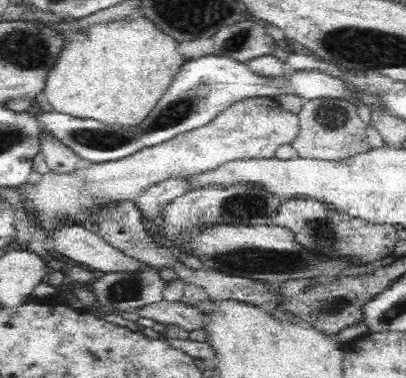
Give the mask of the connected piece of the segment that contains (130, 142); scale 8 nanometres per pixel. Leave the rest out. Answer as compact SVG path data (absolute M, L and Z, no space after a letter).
M211 55L200 58L199 60L189 61L188 64L184 66L184 69L181 69L181 72L173 79L173 82L169 85L165 94L157 101L157 104L153 106L151 112L140 122L130 124L117 124L116 122L105 123L95 118L74 117L70 114L63 114L57 111L45 113L40 120L54 132L57 138L60 138L63 144L72 148L81 158L89 160L92 163L106 163L121 160L145 148L167 142L177 135L195 130L200 126L205 126L205 123L209 122L213 116L217 116L221 110L225 110L229 104L233 104L233 102L237 102L237 100L243 100L243 98L249 98L249 96L275 97L276 95L287 92L294 93L300 96L301 99L315 98L315 96L338 96L339 98L351 98L357 103L358 98L361 97L364 99L364 102L369 101L369 106L370 103L372 103L372 99L368 99L364 95L354 95L351 93L343 81L325 76L317 71L303 71L294 74L286 73L283 78L279 78L279 80L273 82L261 77L255 77L255 74L249 72L249 69L247 69L242 62L237 62L229 57Z

